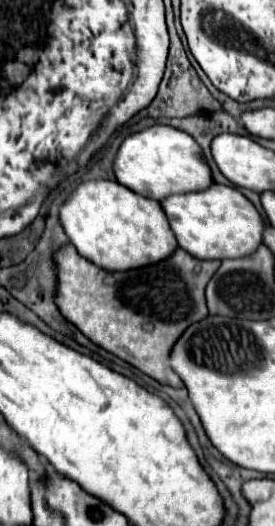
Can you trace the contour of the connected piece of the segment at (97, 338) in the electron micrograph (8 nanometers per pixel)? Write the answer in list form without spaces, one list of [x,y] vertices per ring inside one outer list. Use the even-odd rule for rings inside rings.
[[[67,245],[55,257],[57,261],[57,303],[61,313],[77,325],[95,345],[137,367],[141,373],[171,387],[183,387],[179,375],[169,367],[169,355],[183,331],[205,319],[205,285],[221,265],[219,261],[201,261],[183,249],[169,259],[135,271],[111,273],[81,257],[73,245]],[[97,273],[97,281],[95,281]]]

